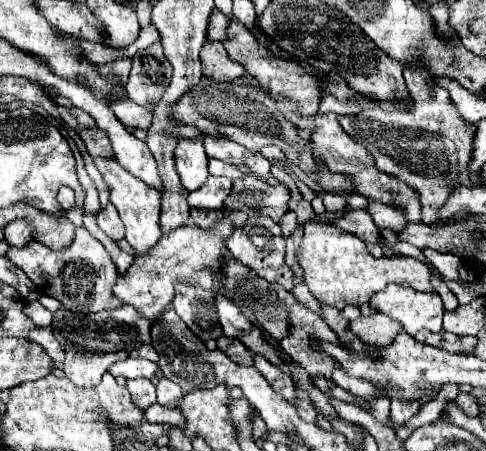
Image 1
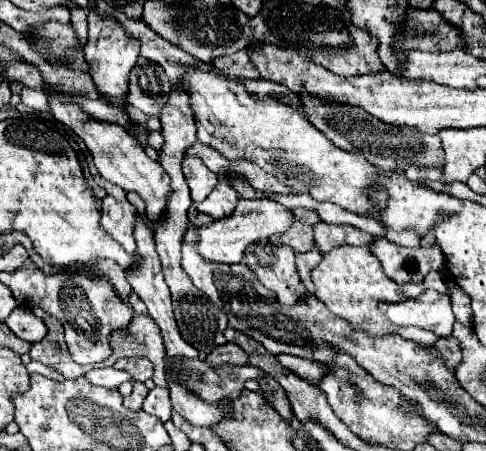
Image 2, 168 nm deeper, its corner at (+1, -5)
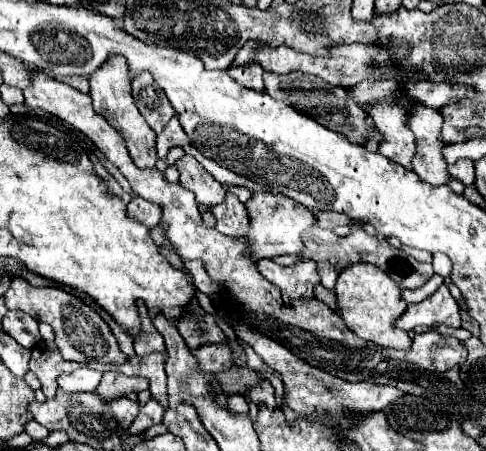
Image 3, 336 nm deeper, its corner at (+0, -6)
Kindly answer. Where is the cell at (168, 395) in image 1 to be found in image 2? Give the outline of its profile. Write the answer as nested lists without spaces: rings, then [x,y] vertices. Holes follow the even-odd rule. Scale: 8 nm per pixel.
[[[155,387],[153,391],[149,391],[149,395],[143,401],[143,411],[149,415],[159,417],[161,421],[169,421],[171,419],[171,399],[169,399],[169,389],[161,389]]]

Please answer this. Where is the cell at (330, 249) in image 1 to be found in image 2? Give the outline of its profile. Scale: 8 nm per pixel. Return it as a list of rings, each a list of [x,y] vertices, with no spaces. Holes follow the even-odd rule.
[[[341,245],[331,249],[329,253],[323,255],[323,261],[311,269],[311,279],[315,283],[315,297],[323,301],[331,313],[337,313],[339,317],[347,319],[349,323],[357,327],[369,327],[371,333],[375,335],[385,335],[391,333],[391,323],[385,323],[383,315],[377,309],[379,301],[401,301],[399,289],[401,285],[391,281],[377,257],[371,251],[365,251],[363,247],[351,247],[351,245]]]

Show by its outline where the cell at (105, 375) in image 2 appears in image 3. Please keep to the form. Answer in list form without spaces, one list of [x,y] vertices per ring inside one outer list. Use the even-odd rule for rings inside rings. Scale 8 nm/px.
[[[82,366],[72,374],[58,376],[58,386],[64,392],[92,392],[100,384],[100,378],[102,378],[102,372]]]

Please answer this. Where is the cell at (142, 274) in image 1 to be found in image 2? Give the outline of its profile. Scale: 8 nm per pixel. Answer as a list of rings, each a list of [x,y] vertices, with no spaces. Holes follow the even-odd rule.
[[[239,199],[235,211],[229,217],[217,219],[211,225],[197,227],[197,251],[203,259],[211,263],[241,263],[247,245],[253,241],[269,241],[275,235],[281,235],[293,221],[293,215],[287,207],[271,199]]]

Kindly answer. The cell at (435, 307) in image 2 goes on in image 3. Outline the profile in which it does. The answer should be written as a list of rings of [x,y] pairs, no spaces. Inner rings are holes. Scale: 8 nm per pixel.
[[[442,284],[430,298],[418,304],[410,304],[406,314],[396,320],[396,326],[410,332],[416,326],[432,326],[432,324],[446,324],[452,328],[460,328],[460,308],[454,302],[446,284]]]

